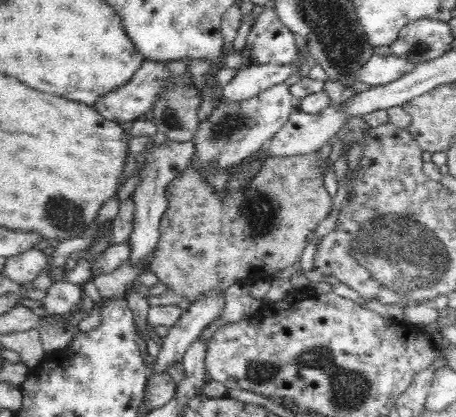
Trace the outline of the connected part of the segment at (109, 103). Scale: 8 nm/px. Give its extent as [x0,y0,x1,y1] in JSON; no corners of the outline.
[92,59,164,126]

